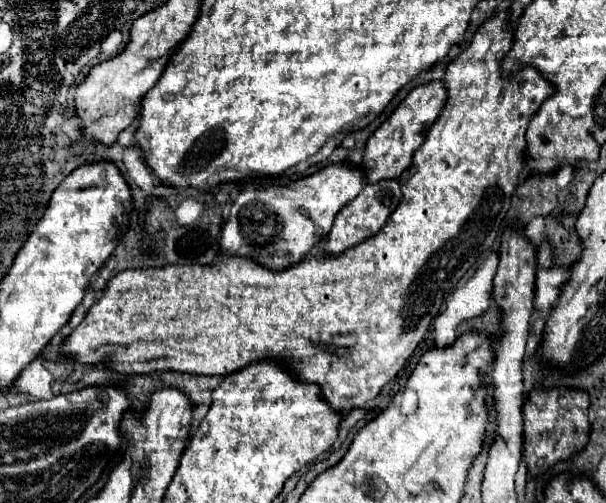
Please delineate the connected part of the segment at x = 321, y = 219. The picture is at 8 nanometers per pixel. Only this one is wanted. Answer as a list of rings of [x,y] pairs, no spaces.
[[[349,162],[329,164],[323,170],[311,174],[307,178],[295,180],[295,182],[291,182],[287,186],[275,186],[275,184],[271,184],[271,186],[255,188],[255,186],[247,184],[241,190],[241,194],[231,204],[229,220],[223,226],[219,248],[227,250],[231,254],[257,258],[257,262],[263,262],[263,266],[287,266],[289,260],[291,262],[299,262],[299,258],[303,258],[305,254],[309,254],[329,234],[335,214],[347,202],[351,202],[359,194],[359,190],[363,186],[365,186],[365,176],[363,176],[361,166],[353,166]]]

